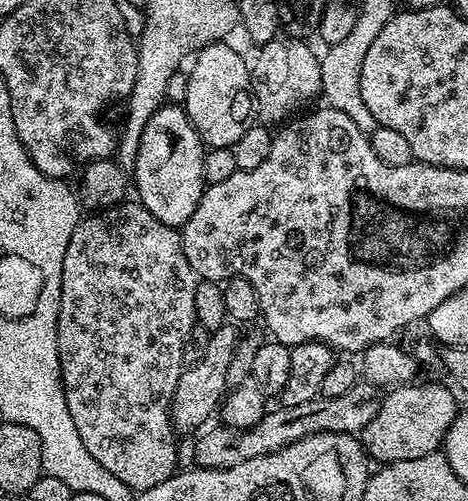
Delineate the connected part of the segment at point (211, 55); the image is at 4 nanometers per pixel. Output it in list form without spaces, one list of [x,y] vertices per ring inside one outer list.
[[[222,43],[203,46],[195,53],[191,63],[193,66],[190,68],[188,66],[187,69],[189,82],[187,83],[186,99],[183,102],[185,114],[189,116],[190,123],[201,136],[201,142],[209,149],[232,149],[236,141],[242,137],[243,131],[247,131],[255,121],[254,97],[248,68],[235,51],[231,51]]]

